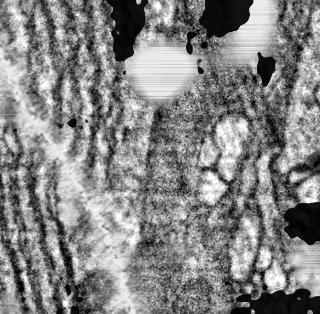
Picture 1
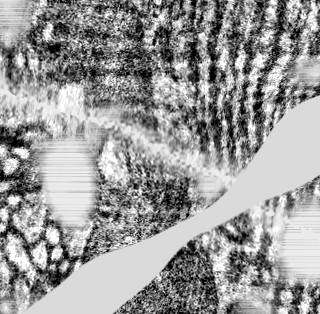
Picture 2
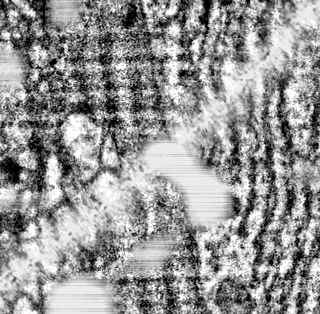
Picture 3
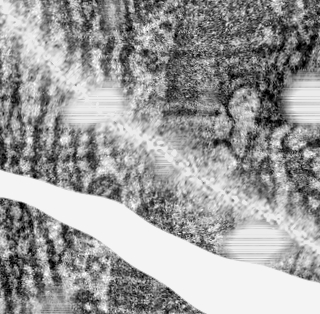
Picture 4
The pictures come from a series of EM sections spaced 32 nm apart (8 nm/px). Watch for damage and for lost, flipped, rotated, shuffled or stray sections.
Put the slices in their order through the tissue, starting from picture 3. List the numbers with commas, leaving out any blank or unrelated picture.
3, 1, 4, 2

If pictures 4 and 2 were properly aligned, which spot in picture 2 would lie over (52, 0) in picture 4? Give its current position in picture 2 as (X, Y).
(271, 8)

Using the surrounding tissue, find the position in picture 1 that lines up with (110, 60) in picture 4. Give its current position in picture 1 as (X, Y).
(97, 86)

